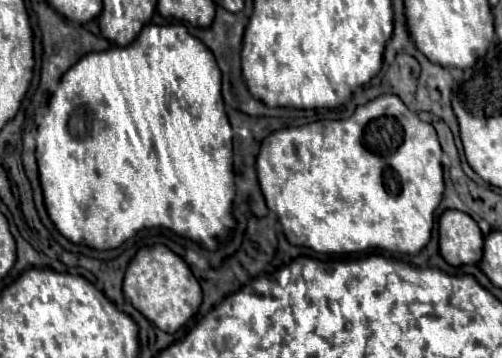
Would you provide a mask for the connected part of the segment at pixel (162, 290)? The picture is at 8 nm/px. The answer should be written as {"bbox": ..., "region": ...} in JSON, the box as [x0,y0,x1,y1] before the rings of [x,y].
{"bbox":[124,246,202,334],"region":[[[156,246],[152,250],[144,248],[136,254],[134,262],[128,266],[124,276],[124,296],[130,300],[130,304],[156,328],[174,334],[202,302],[202,290],[194,274],[190,272],[188,264],[170,252],[166,246]]]}

